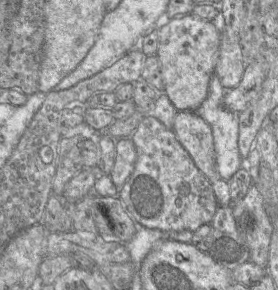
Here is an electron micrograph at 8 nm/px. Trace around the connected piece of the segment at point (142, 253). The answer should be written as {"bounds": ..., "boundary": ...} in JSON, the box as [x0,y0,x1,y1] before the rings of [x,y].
{"bounds":[126,226,193,271],"boundary":[[[137,226],[133,238],[126,243],[126,247],[134,264],[134,271],[140,271],[141,264],[153,245],[159,240],[173,240],[181,243],[191,243],[193,233],[189,230],[162,231]]]}

